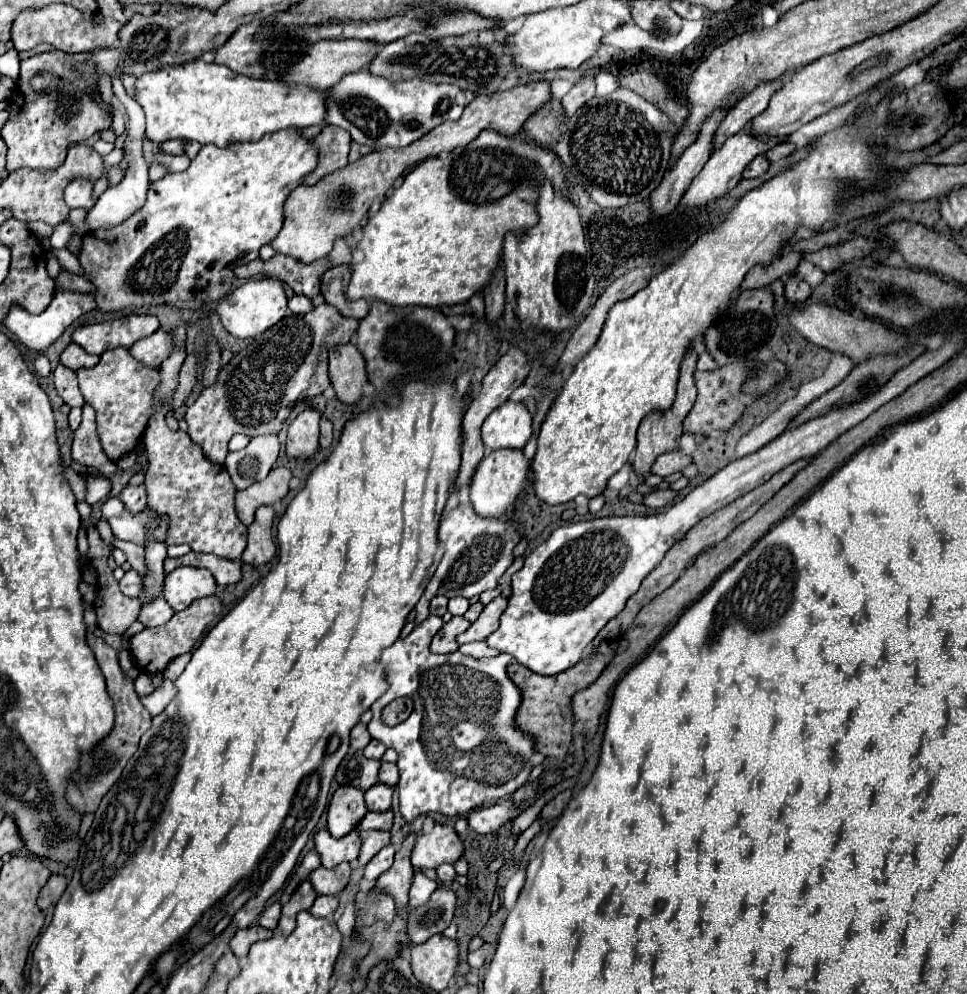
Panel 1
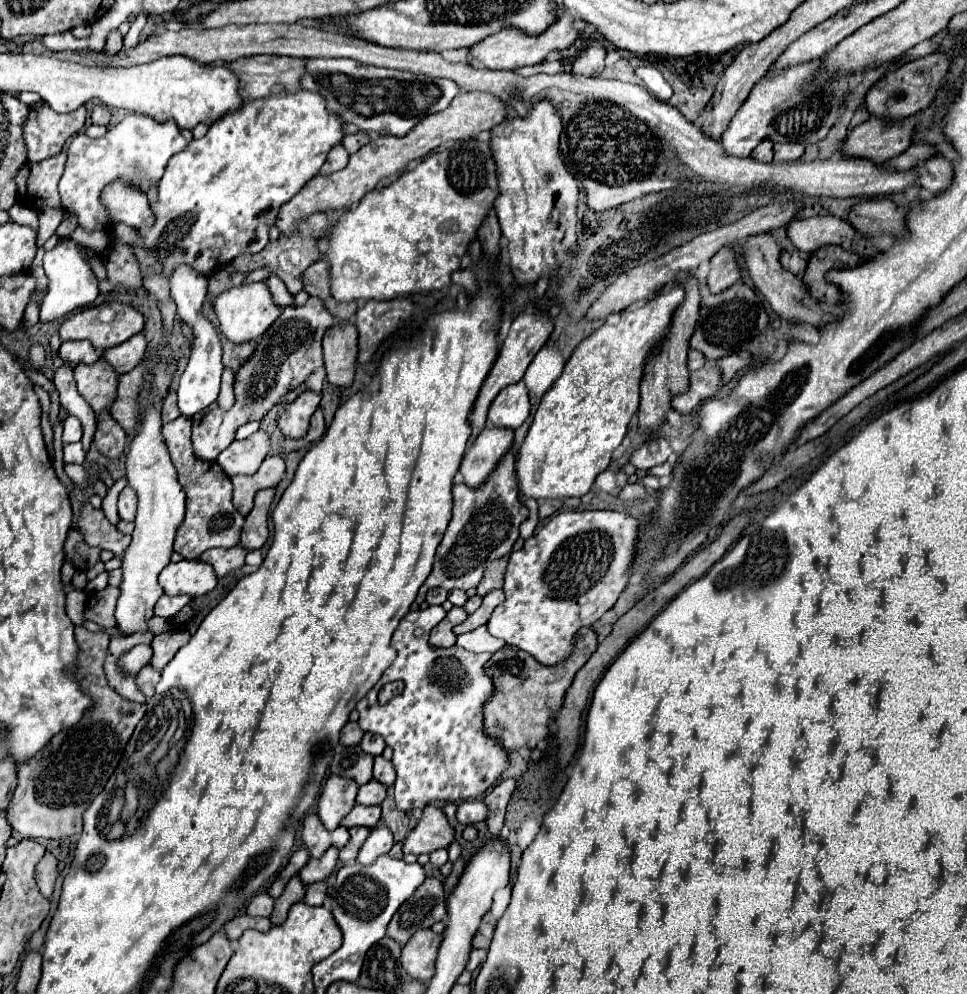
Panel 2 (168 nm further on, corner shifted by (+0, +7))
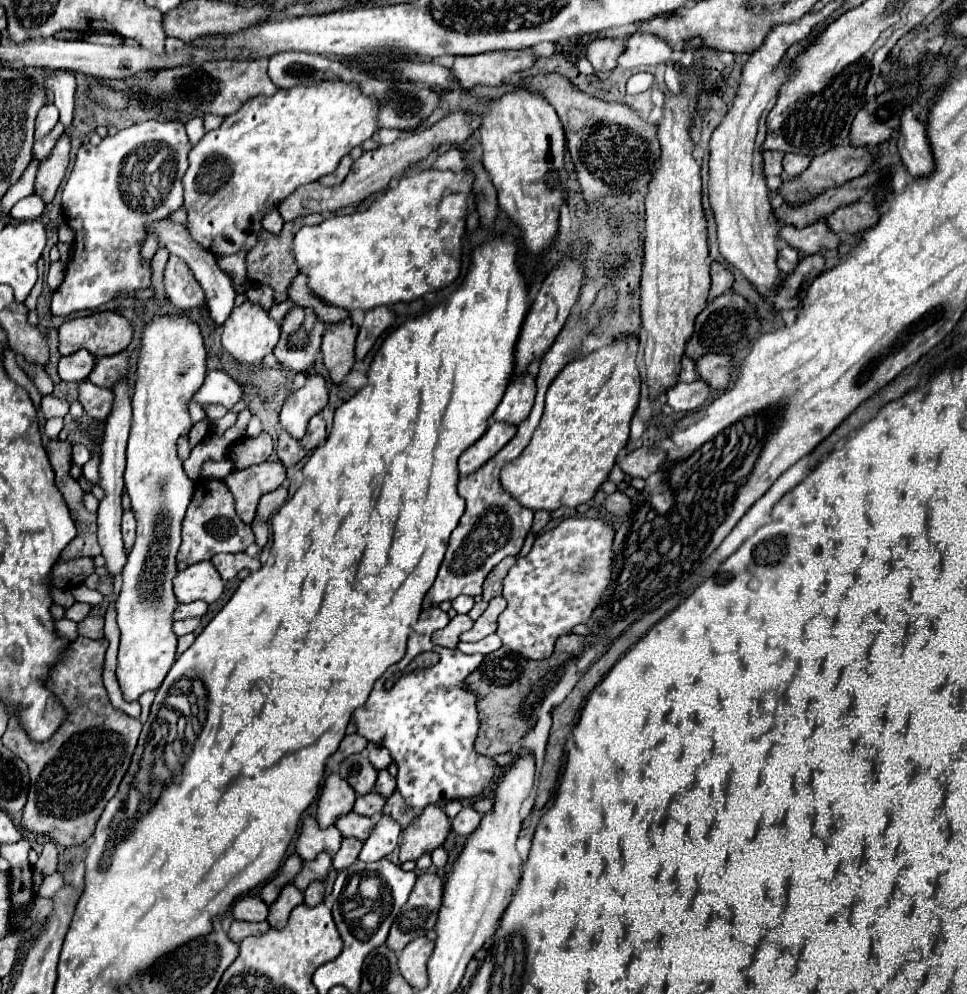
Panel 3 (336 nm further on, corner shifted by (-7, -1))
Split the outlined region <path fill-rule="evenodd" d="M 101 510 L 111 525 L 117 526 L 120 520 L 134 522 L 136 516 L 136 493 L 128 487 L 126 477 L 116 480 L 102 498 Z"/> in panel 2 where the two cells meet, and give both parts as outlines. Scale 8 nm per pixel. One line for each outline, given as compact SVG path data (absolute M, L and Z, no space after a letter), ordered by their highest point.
M126 477L116 480L113 486L109 487L105 493L105 497L102 498L103 503L101 503L101 510L105 515L105 518L109 520L111 525L117 526L120 521L118 515L117 501L119 493L122 492L122 489L128 485Z
M128 485L119 493L117 508L120 520L134 522L136 516L136 493Z

